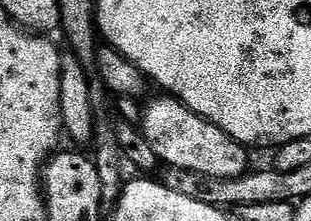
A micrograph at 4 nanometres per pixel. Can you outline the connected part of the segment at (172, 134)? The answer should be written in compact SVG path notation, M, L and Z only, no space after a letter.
M158 97L162 98L145 103L140 129L148 144L152 144L152 152L156 152L159 163L176 170L200 172L204 176L221 178L240 178L248 173L252 163L250 163L251 151L247 147L232 140L232 136L216 128L216 124L192 112L177 98Z

